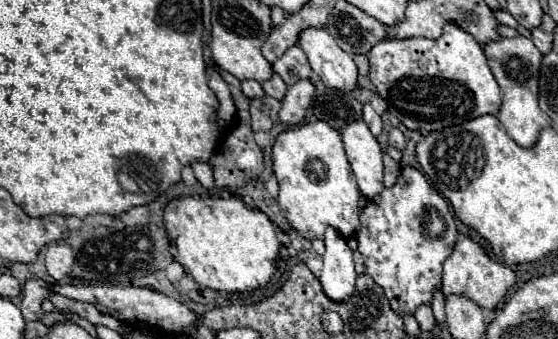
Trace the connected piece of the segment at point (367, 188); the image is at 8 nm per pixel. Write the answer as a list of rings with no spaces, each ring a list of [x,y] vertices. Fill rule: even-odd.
[[[363,120],[351,122],[341,130],[345,152],[361,194],[371,200],[383,192],[383,152],[377,138]]]

